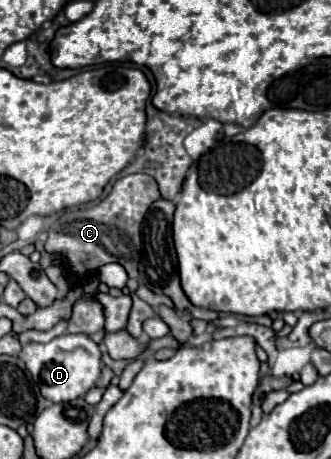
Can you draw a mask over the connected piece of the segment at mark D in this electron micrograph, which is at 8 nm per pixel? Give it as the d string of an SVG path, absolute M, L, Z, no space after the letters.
M59 335L49 343L29 343L19 357L25 361L41 395L53 403L65 403L85 395L101 375L101 351L87 335Z

